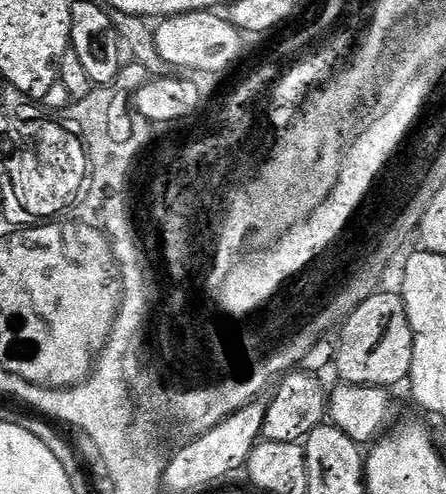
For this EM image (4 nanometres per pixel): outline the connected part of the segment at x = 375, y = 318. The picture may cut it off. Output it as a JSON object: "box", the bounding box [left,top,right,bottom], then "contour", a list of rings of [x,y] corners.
{"box":[333,291,415,390],"contour":[[[380,291],[369,295],[369,299],[365,299],[365,303],[361,303],[361,307],[357,307],[357,311],[353,311],[353,315],[349,315],[349,319],[343,322],[337,336],[339,336],[339,345],[337,341],[333,349],[333,369],[339,372],[340,382],[390,390],[391,385],[399,385],[402,381],[404,384],[410,378],[415,340],[409,315],[405,311],[405,303],[398,292]]]}

